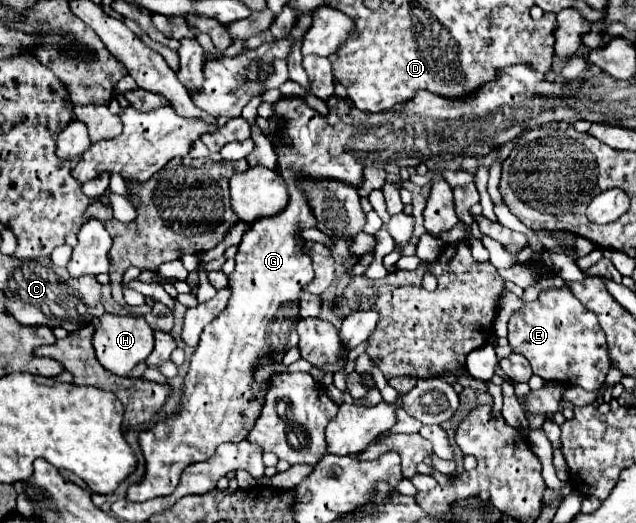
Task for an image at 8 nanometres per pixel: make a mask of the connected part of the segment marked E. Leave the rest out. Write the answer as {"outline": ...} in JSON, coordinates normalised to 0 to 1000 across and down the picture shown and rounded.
{"outline":[[[890,541],[884,549],[862,549],[849,556],[843,576],[833,576],[827,587],[811,595],[802,606],[799,618],[799,660],[805,663],[808,675],[818,675],[830,686],[836,698],[840,717],[849,717],[855,728],[874,728],[887,740],[909,736],[921,748],[940,748],[953,725],[953,713],[959,706],[959,686],[956,686],[956,660],[950,633],[940,618],[940,606],[934,595],[921,591],[896,553],[890,553]]]}

